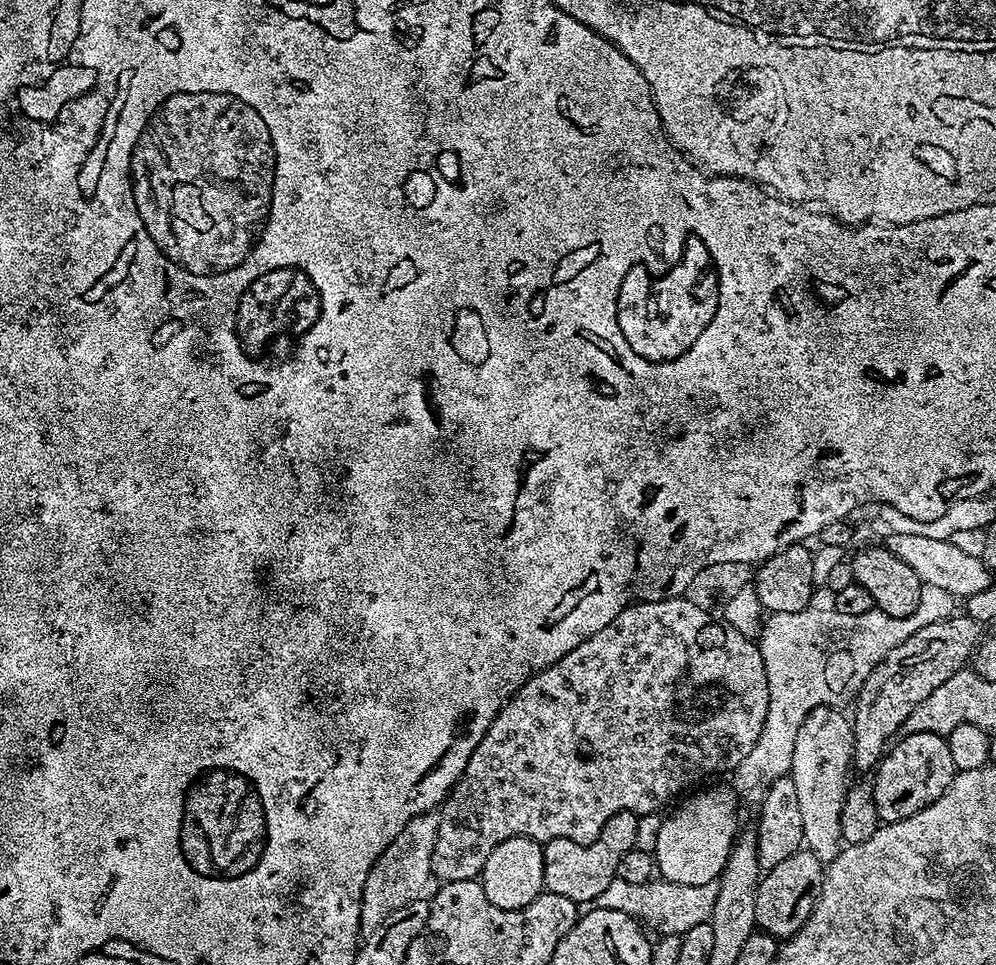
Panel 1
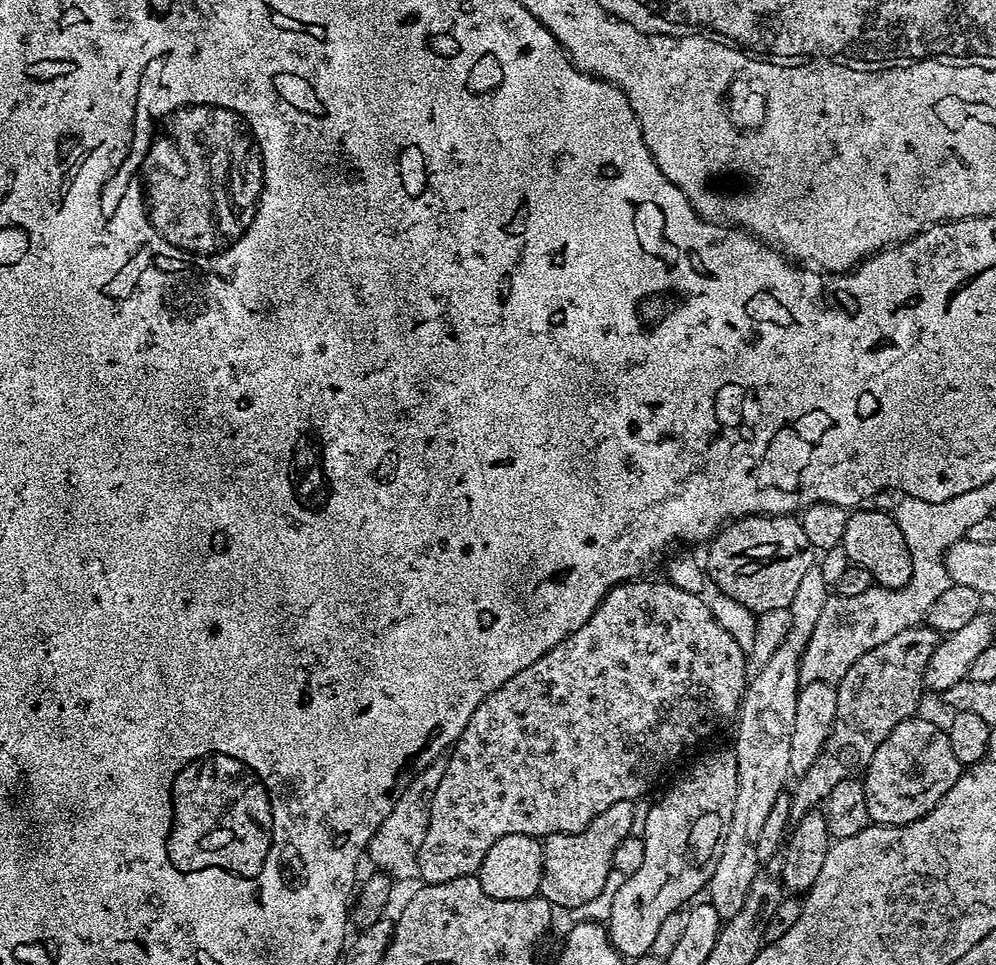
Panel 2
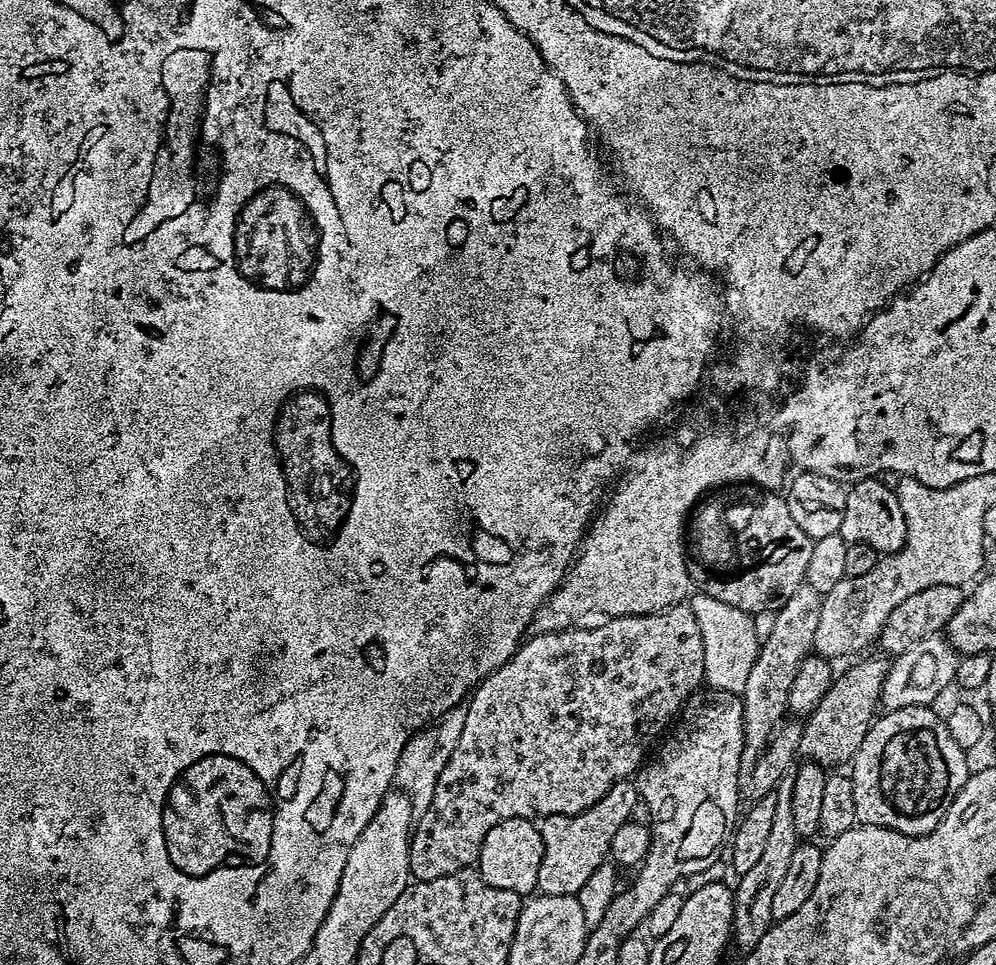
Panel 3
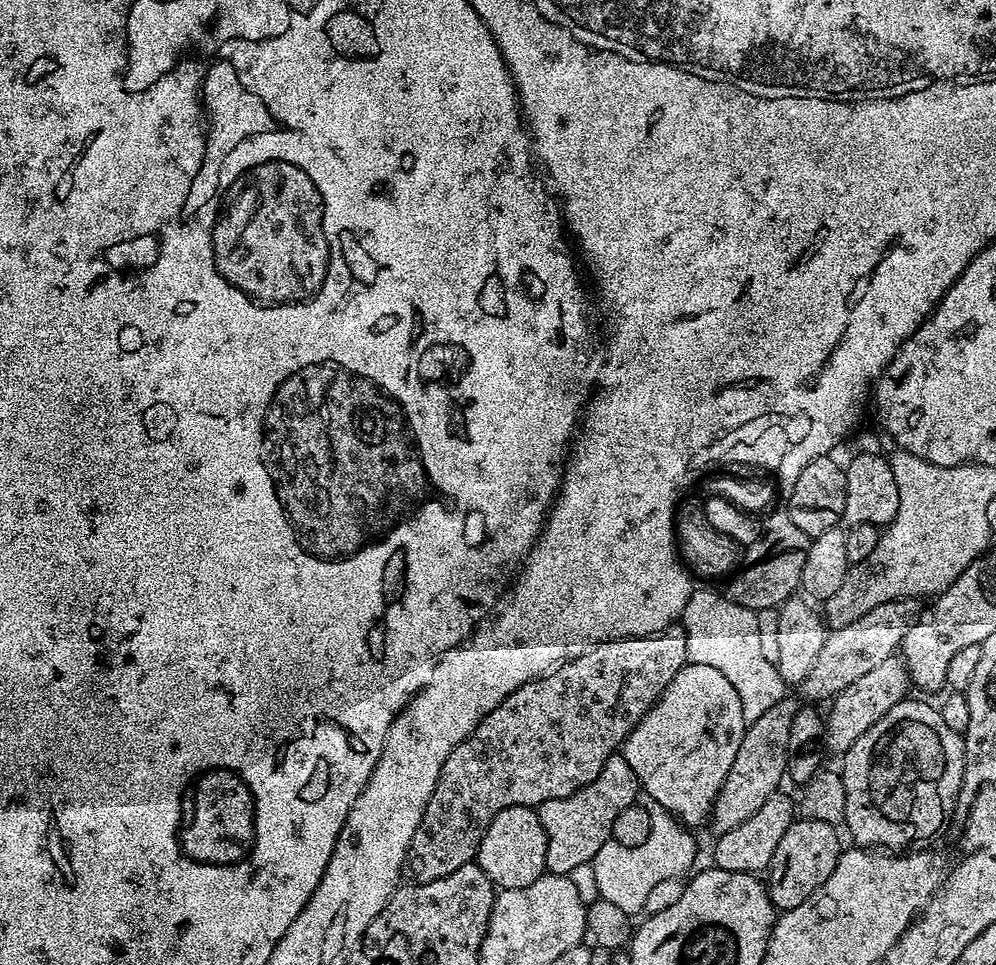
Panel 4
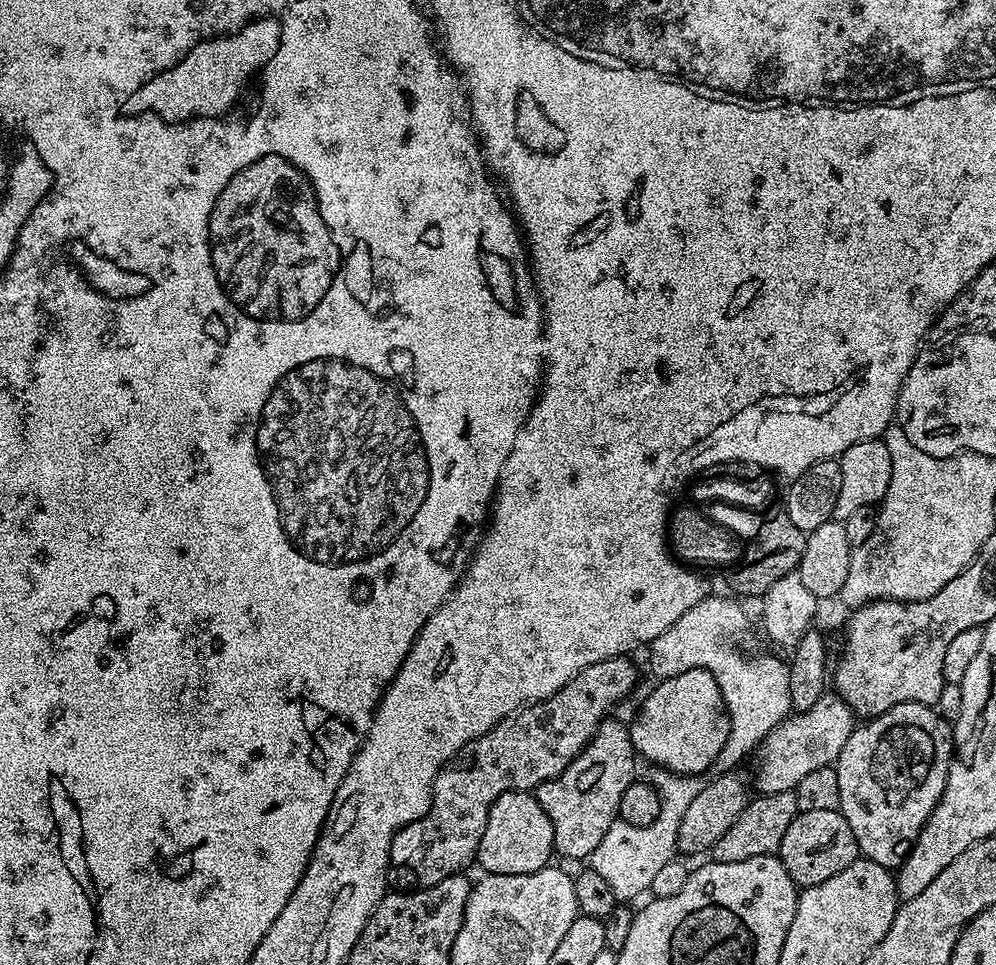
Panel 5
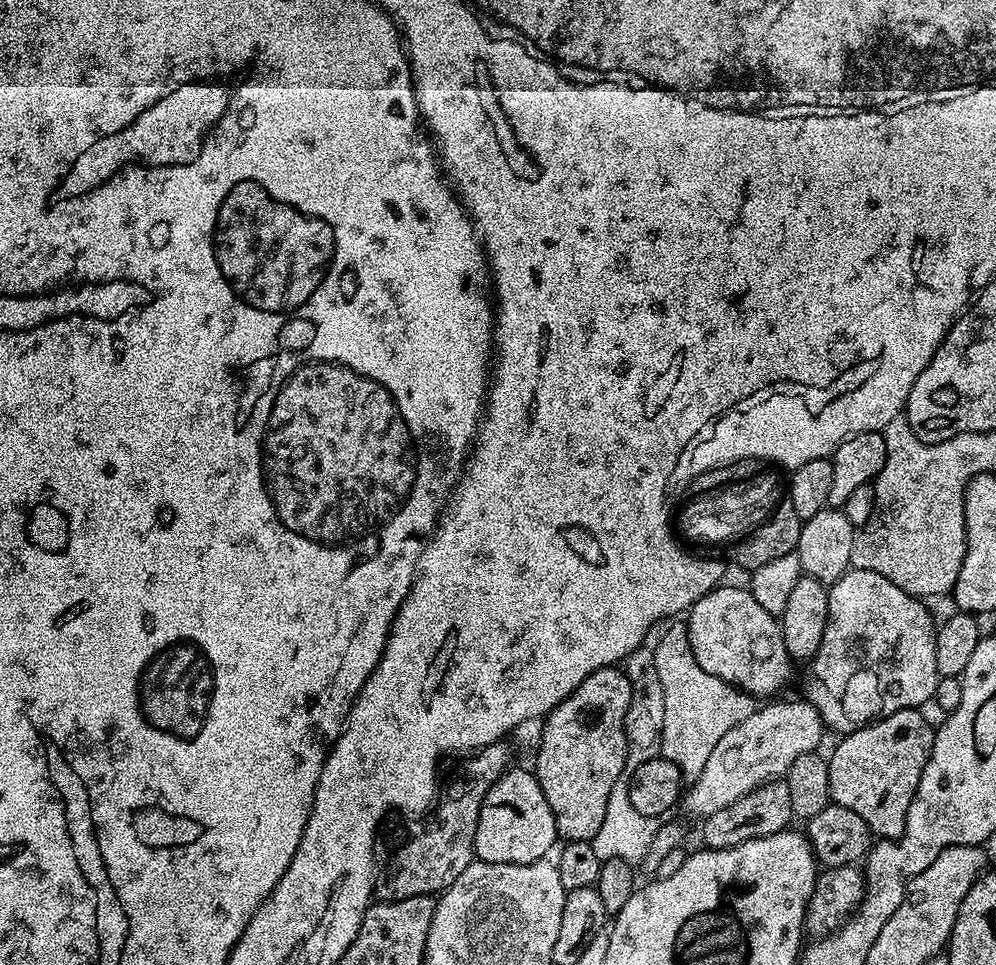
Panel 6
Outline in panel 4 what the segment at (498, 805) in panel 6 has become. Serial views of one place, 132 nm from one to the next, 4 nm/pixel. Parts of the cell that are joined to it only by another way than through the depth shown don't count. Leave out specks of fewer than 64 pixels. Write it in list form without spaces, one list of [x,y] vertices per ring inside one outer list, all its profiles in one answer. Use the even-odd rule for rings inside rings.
[[[510,806],[496,815],[482,838],[475,858],[475,863],[500,890],[530,886],[530,882],[545,875],[545,862],[546,830],[542,830],[539,811],[526,806]]]

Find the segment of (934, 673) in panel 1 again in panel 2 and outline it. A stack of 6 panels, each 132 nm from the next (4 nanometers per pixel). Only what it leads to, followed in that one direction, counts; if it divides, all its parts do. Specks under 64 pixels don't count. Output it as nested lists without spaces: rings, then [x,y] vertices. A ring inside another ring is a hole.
[[[917,626],[894,634],[882,646],[874,646],[835,685],[838,694],[838,714],[834,726],[814,762],[799,773],[796,789],[791,789],[793,805],[812,806],[823,802],[830,790],[838,786],[840,780],[856,778],[867,768],[874,750],[882,746],[886,734],[898,726],[898,722],[911,720],[917,715],[916,707],[920,704],[920,691],[925,691],[924,669],[934,654],[936,645],[942,639],[941,633],[927,626]]]

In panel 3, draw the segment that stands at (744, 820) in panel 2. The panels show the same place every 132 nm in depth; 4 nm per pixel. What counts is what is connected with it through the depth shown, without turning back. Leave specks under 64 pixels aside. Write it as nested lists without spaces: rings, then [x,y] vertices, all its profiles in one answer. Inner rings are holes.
[[[802,585],[776,612],[774,626],[770,634],[763,637],[760,642],[760,653],[754,662],[754,667],[750,669],[750,678],[746,678],[746,686],[742,693],[744,701],[744,749],[740,755],[741,773],[751,773],[756,761],[760,758],[760,753],[768,746],[772,735],[780,727],[788,712],[788,699],[790,698],[790,686],[800,669],[800,663],[813,651],[816,642],[816,631],[818,630],[818,618],[822,614],[822,594],[814,590],[810,585]]]

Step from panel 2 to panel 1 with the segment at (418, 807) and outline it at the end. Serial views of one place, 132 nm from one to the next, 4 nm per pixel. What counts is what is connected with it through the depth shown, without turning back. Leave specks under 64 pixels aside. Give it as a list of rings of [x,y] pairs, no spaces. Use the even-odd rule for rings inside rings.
[[[435,811],[425,812],[415,820],[406,822],[406,826],[382,850],[382,854],[374,862],[370,874],[366,878],[366,886],[360,899],[360,935],[374,934],[374,929],[380,925],[391,912],[398,910],[403,904],[409,904],[417,899],[420,892],[433,879],[430,866],[430,854],[434,854],[434,838],[438,830],[438,815]]]

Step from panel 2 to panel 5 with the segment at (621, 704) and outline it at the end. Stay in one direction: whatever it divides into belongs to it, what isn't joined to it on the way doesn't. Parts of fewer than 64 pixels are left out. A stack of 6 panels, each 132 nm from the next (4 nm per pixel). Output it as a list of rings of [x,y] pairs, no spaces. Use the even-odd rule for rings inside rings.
[[[616,656],[612,660],[586,666],[586,670],[566,682],[566,686],[562,686],[558,694],[530,704],[513,716],[507,716],[486,734],[468,743],[463,752],[445,764],[432,783],[432,804],[428,807],[428,812],[422,819],[399,828],[392,840],[388,863],[395,887],[400,890],[429,888],[438,886],[442,878],[463,873],[464,867],[475,861],[478,842],[482,842],[482,834],[486,834],[490,806],[494,806],[496,799],[503,792],[532,792],[542,782],[560,776],[562,770],[566,770],[566,766],[570,766],[570,762],[574,762],[578,753],[592,741],[600,723],[611,713],[608,711],[635,690],[636,668],[630,661],[631,659],[623,656]]]

